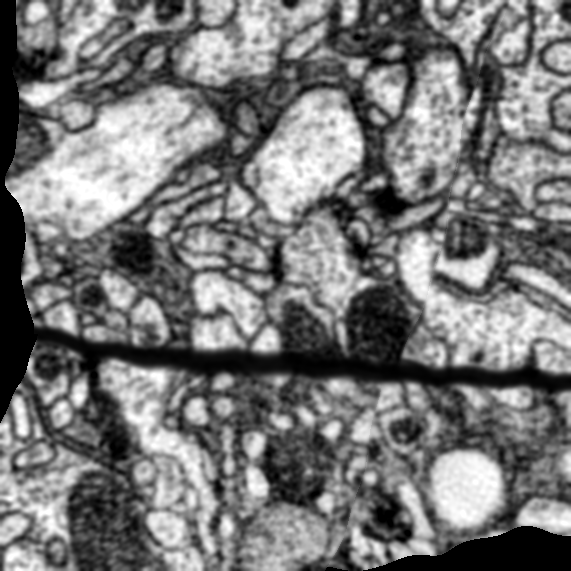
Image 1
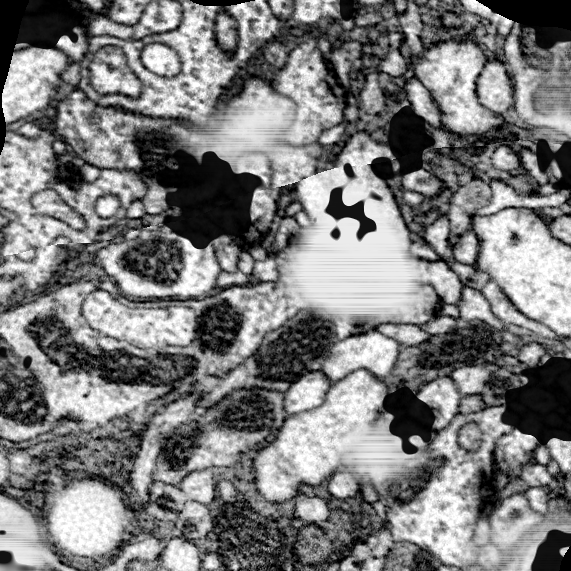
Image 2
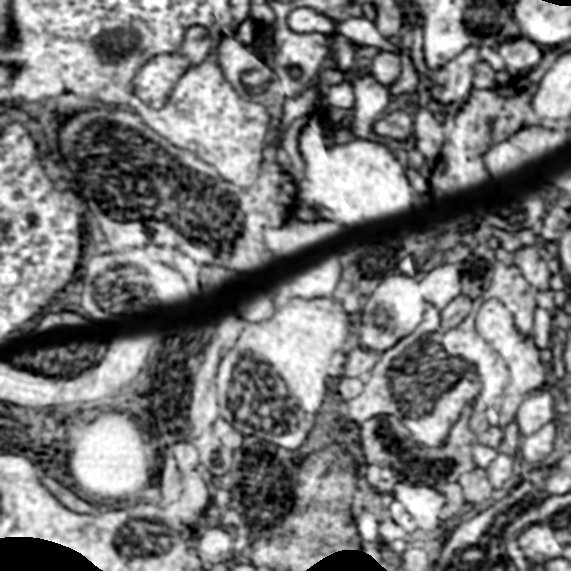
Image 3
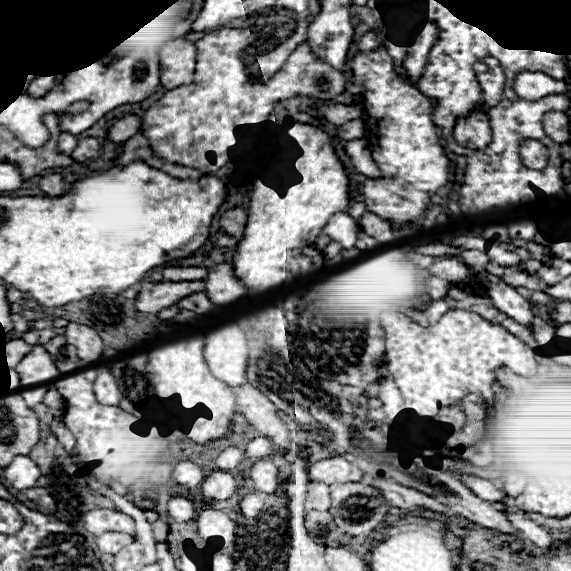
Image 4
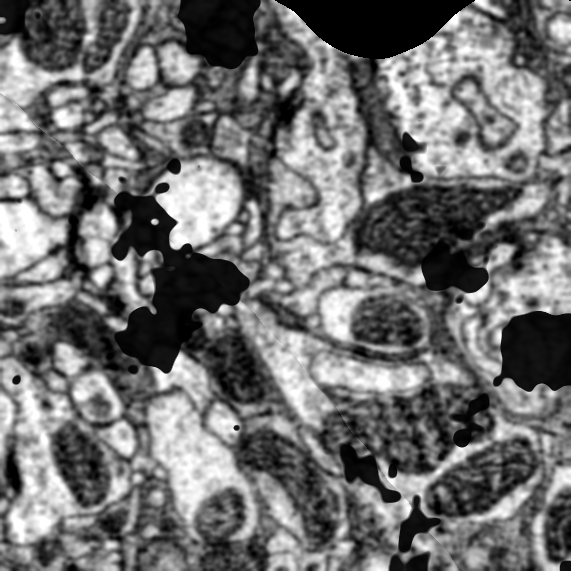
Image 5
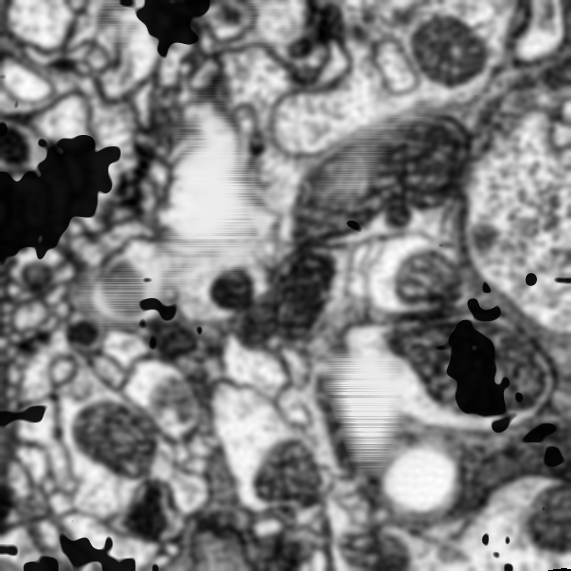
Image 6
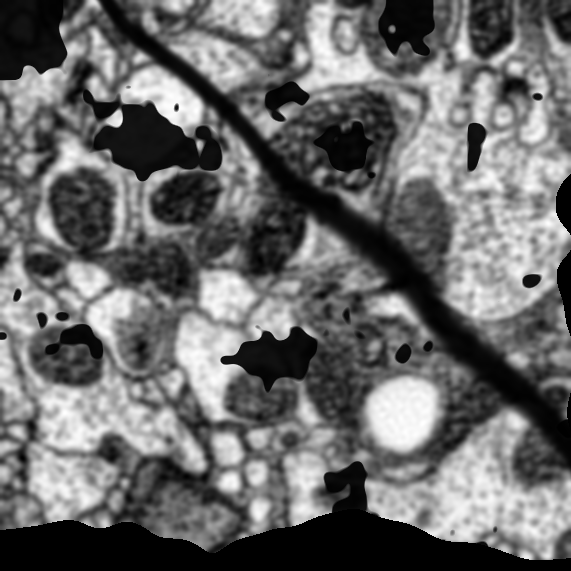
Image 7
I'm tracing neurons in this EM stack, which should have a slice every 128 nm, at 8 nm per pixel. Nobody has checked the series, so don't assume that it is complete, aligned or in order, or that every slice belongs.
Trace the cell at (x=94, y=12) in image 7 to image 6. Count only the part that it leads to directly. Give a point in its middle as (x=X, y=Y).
(x=140, y=54)

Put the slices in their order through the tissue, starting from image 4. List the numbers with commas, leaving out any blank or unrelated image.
4, 1, 2, 5, 3, 6, 7

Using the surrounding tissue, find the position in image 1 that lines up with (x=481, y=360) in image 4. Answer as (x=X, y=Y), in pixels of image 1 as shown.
(x=531, y=332)

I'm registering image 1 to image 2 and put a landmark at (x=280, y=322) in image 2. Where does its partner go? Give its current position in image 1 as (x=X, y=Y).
(x=325, y=302)

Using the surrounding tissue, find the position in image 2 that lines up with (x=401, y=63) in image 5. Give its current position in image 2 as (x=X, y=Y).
(x=243, y=11)

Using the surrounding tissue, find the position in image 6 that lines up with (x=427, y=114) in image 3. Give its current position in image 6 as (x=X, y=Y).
(x=156, y=108)

